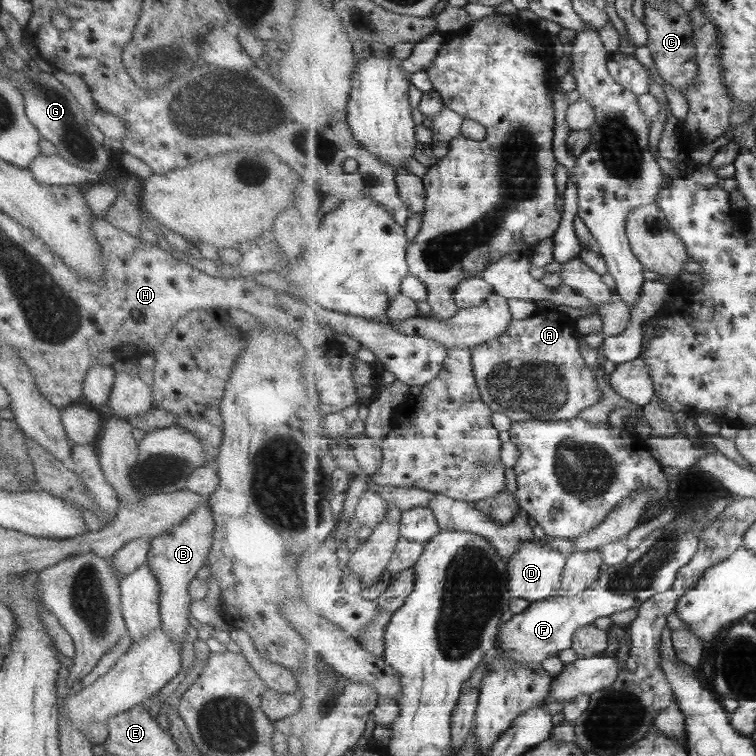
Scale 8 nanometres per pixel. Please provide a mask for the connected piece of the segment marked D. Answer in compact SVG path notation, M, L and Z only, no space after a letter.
M545 538L522 546L522 550L509 562L511 571L511 593L515 598L526 598L533 603L552 597L558 597L563 585L564 570L568 564L569 555L550 546Z

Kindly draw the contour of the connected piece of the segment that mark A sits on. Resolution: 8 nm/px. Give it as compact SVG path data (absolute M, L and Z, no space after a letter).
M542 310L527 320L514 320L509 330L500 337L478 345L473 349L477 382L483 400L494 412L505 412L515 421L571 421L586 408L598 404L601 399L596 366L588 365L580 352L580 334L576 321L557 310Z

